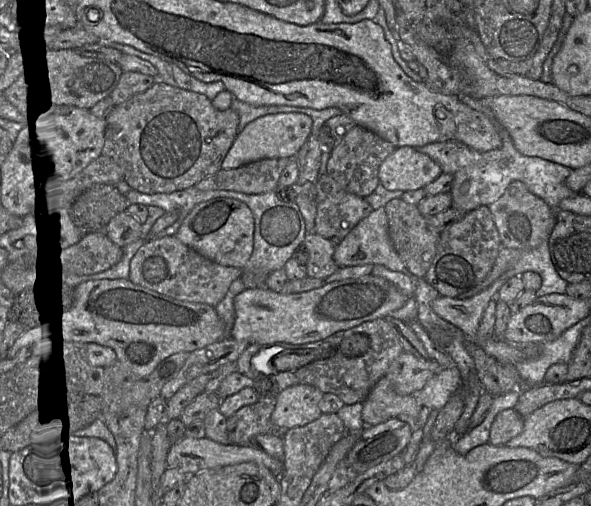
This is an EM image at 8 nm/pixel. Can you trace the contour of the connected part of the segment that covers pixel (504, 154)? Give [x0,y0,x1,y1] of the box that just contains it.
[415,124,575,212]

